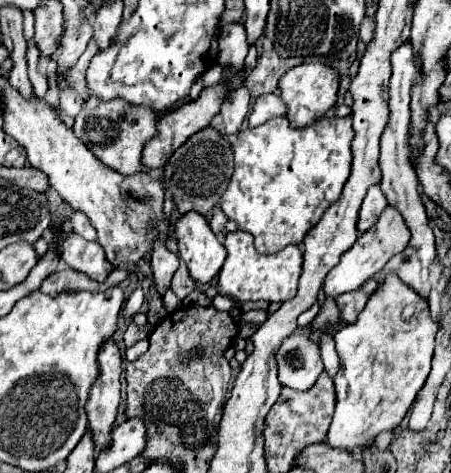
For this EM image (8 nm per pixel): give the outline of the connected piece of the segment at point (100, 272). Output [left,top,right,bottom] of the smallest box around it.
[60,233,108,281]

